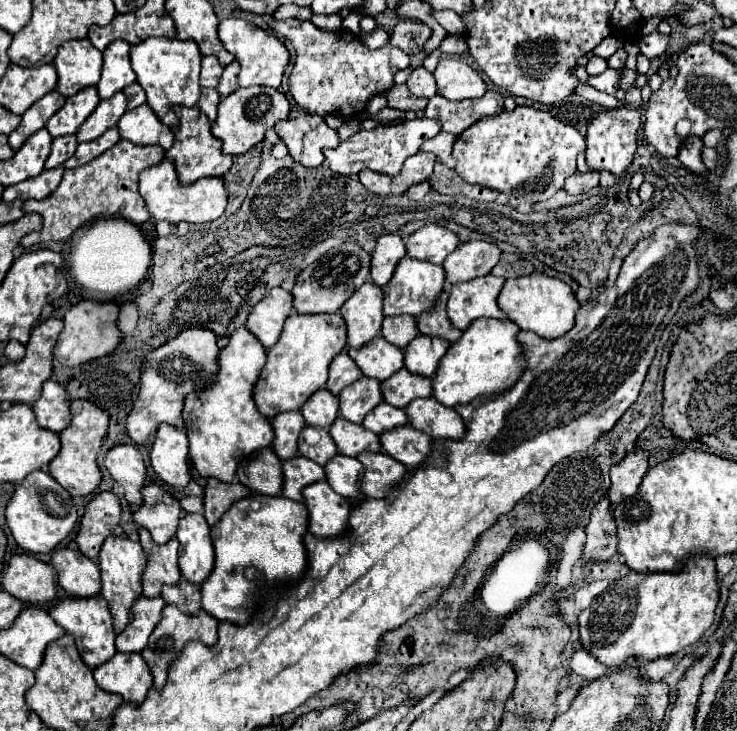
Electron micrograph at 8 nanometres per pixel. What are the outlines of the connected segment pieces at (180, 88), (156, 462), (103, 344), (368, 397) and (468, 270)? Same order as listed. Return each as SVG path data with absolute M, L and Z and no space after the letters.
M147 38L135 46L131 46L131 66L137 74L137 82L143 86L147 94L147 104L153 108L157 118L175 128L179 126L179 118L173 114L173 106L195 106L201 96L199 72L201 72L201 52L199 46L191 40L177 38Z
M159 424L149 460L157 476L173 488L185 488L191 482L187 446L189 440L183 430L169 424Z
M83 300L77 306L73 306L71 310L67 310L67 314L63 318L65 328L59 334L59 340L57 340L57 346L53 352L55 358L63 366L79 366L89 360L111 354L123 342L123 332L117 328L117 316L119 316L119 306L113 302L99 304L99 302Z
M361 376L357 382L347 386L339 394L339 414L353 422L353 424L363 424L363 418L377 408L383 402L381 394L381 382L375 378Z
M487 240L463 242L455 252L451 252L443 266L447 270L447 282L469 282L479 276L487 276L501 258L501 248Z

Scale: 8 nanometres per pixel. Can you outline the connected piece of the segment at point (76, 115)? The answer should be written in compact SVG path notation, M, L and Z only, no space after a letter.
M89 86L81 92L77 92L75 96L67 98L65 106L53 114L47 122L47 130L53 138L57 136L65 136L65 134L75 134L77 128L91 116L91 112L97 108L97 104L101 102L99 92L95 86Z

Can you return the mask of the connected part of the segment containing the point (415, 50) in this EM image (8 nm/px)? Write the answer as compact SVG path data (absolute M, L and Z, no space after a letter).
M399 20L391 32L391 44L413 56L423 52L425 42L431 36L431 28L417 20Z

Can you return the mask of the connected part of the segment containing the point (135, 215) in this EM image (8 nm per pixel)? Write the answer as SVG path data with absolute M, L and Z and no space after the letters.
M119 140L113 148L109 148L107 152L103 152L101 156L97 156L95 160L89 162L89 190L83 186L81 178L73 174L73 170L65 170L65 174L63 174L57 190L51 196L47 196L43 200L27 200L23 204L25 212L37 212L37 214L41 214L43 228L35 230L35 232L31 232L27 236L23 236L21 238L21 246L23 248L31 248L33 244L41 244L41 242L67 240L67 238L71 238L71 234L77 228L81 228L83 224L87 224L89 220L93 220L97 216L121 216L121 218L125 218L129 222L143 224L145 220L149 220L149 212L145 208L145 202L143 202L141 194L137 192L137 188L139 188L139 172L145 170L145 168L149 168L149 166L153 166L153 164L157 164L157 162L161 162L163 156L165 156L165 150L161 146L137 146L137 144L129 142L129 140Z

